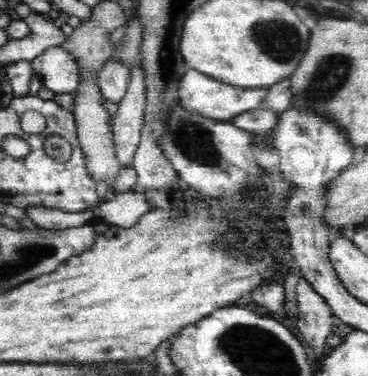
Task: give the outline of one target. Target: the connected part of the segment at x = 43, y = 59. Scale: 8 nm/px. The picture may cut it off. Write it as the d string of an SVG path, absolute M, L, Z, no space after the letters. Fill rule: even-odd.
M62 46L50 47L31 61L33 75L40 76L42 85L56 95L73 93L80 84L78 64Z

